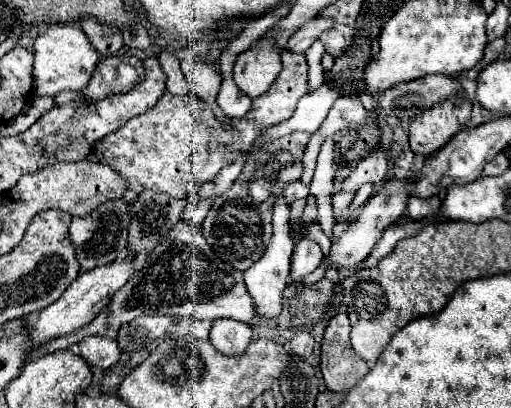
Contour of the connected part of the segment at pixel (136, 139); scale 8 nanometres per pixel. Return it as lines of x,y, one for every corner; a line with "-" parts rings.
288,49
282,51
282,71
278,75
278,79
272,83
272,87
260,95
260,99
252,101
252,109
248,111
246,117
232,121
234,131
226,131
222,127
222,123
214,117
212,109
208,107
208,103
204,103
200,97
196,95
186,95
186,97
178,97
178,95
170,95
168,91
164,93
164,97
146,113
132,117
124,127
120,127
118,131
106,135
104,139
100,139
100,143
94,149
94,157
98,161
108,163
110,167
116,167
122,171
122,175
128,179
130,191
140,193
142,189
154,189
154,191
162,191
168,193
176,199
182,197
182,189
186,185
194,185
194,183
206,183
212,181
214,175
230,165
240,153
242,147
250,147
254,143
254,139
258,137
258,133
268,127
268,125
276,125
282,123
286,119
292,117
300,97
308,91
308,65
306,65
306,57
302,53
292,53

